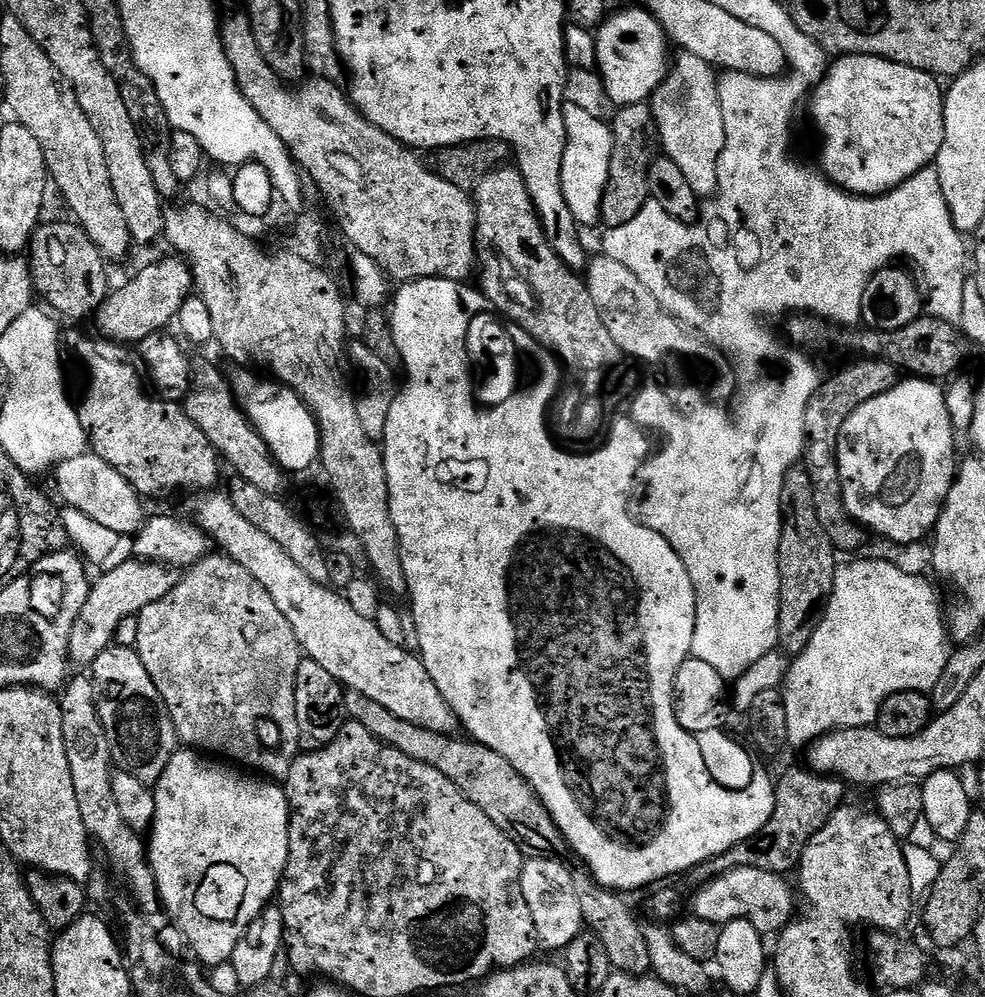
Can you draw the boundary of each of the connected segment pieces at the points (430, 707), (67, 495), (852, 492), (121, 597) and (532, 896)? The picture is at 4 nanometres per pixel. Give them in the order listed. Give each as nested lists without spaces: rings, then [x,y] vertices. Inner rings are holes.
[[[213,491],[201,499],[205,500],[196,508],[200,528],[215,547],[216,544],[220,547],[217,549],[223,555],[262,582],[266,594],[274,598],[274,606],[286,614],[286,622],[290,622],[294,638],[298,638],[301,653],[334,674],[347,691],[366,694],[366,698],[386,706],[390,714],[398,714],[402,722],[414,722],[414,726],[434,730],[434,734],[453,735],[460,728],[460,720],[450,710],[446,698],[442,698],[438,686],[434,686],[434,678],[430,678],[419,655],[382,638],[382,630],[378,630],[375,620],[357,614],[347,595],[327,584],[314,582],[277,542],[242,518],[231,497],[221,492]]]
[[[91,454],[75,456],[57,464],[54,475],[56,475],[57,496],[55,499],[61,505],[86,514],[86,518],[94,518],[98,526],[106,526],[106,530],[114,530],[121,538],[135,537],[143,527],[146,511],[144,512],[143,506],[140,505],[141,497],[130,486],[130,482],[126,482],[126,478],[122,478],[122,474],[114,470],[114,466],[102,462],[102,458]]]
[[[904,378],[890,389],[886,394],[878,394],[878,398],[870,398],[846,422],[840,431],[838,446],[836,447],[836,466],[838,469],[838,483],[840,493],[844,496],[846,510],[858,523],[869,533],[875,534],[882,539],[888,539],[891,543],[906,544],[923,541],[935,529],[936,523],[940,520],[940,511],[944,509],[944,499],[950,494],[952,482],[956,479],[958,471],[958,459],[956,460],[956,432],[952,429],[952,412],[948,409],[948,400],[940,389],[939,383],[919,378]]]
[[[131,559],[125,564],[117,563],[109,567],[105,571],[109,572],[97,584],[95,581],[89,587],[86,606],[82,606],[74,622],[74,630],[70,630],[68,658],[73,665],[91,666],[98,654],[113,647],[118,626],[122,626],[126,618],[139,616],[142,610],[146,610],[146,606],[150,606],[150,602],[158,602],[166,598],[170,590],[174,590],[178,581],[177,569],[170,568],[167,564],[149,564],[147,560]]]
[[[533,856],[525,859],[524,873],[520,879],[522,894],[526,898],[526,906],[530,906],[530,915],[534,918],[534,930],[539,947],[541,949],[549,948],[556,954],[563,953],[564,949],[570,946],[570,942],[574,942],[574,938],[578,938],[586,928],[582,918],[582,906],[578,906],[578,890],[574,886],[572,873],[573,869],[569,868],[563,859],[551,860],[550,858]]]

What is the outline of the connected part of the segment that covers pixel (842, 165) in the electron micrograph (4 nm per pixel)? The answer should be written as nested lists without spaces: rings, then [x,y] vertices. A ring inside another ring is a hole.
[[[841,56],[829,67],[810,96],[812,120],[824,139],[819,167],[838,188],[854,196],[882,196],[929,167],[944,137],[944,92],[941,81],[922,70],[873,56]]]

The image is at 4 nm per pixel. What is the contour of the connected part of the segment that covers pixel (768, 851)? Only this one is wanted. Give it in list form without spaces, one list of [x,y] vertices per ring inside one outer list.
[[[804,766],[790,769],[781,780],[775,781],[774,787],[776,790],[774,814],[770,814],[770,822],[766,822],[764,831],[759,836],[753,836],[752,839],[734,846],[726,854],[717,856],[710,864],[713,873],[729,872],[732,868],[764,868],[768,872],[788,874],[791,868],[793,871],[799,865],[810,838],[814,838],[814,834],[818,834],[818,830],[822,830],[822,826],[826,826],[826,822],[830,822],[832,815],[845,803],[845,781],[837,780],[834,776],[821,776],[819,772],[811,771]]]

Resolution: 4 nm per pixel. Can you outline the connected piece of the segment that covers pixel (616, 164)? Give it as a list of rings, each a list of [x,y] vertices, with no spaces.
[[[647,103],[623,105],[611,117],[610,127],[612,129],[611,176],[604,191],[604,202],[600,211],[603,223],[609,229],[626,226],[628,222],[638,217],[639,212],[646,206],[652,195],[650,170],[658,152],[654,143],[654,133],[657,131],[656,119]]]

